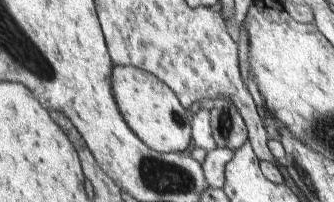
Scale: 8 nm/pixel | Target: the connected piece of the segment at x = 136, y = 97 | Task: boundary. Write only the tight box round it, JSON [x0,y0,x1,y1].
[112,65,193,153]

